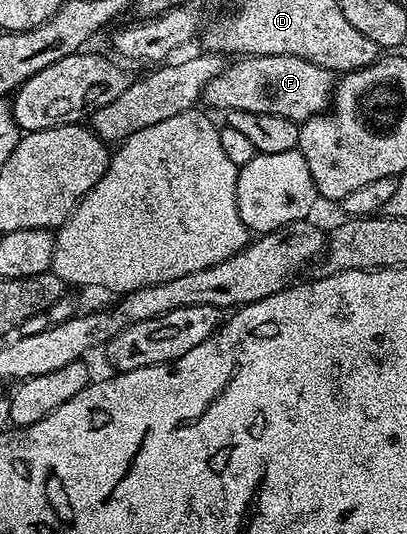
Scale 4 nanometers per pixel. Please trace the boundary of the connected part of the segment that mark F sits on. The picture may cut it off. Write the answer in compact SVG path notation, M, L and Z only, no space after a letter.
M258 54L240 56L233 62L236 63L233 66L232 63L225 65L223 72L214 76L210 84L206 84L202 99L205 107L213 106L221 112L230 110L266 112L286 116L303 124L312 115L325 113L329 109L338 86L333 71L318 64L310 64L310 60L302 60L298 56Z

